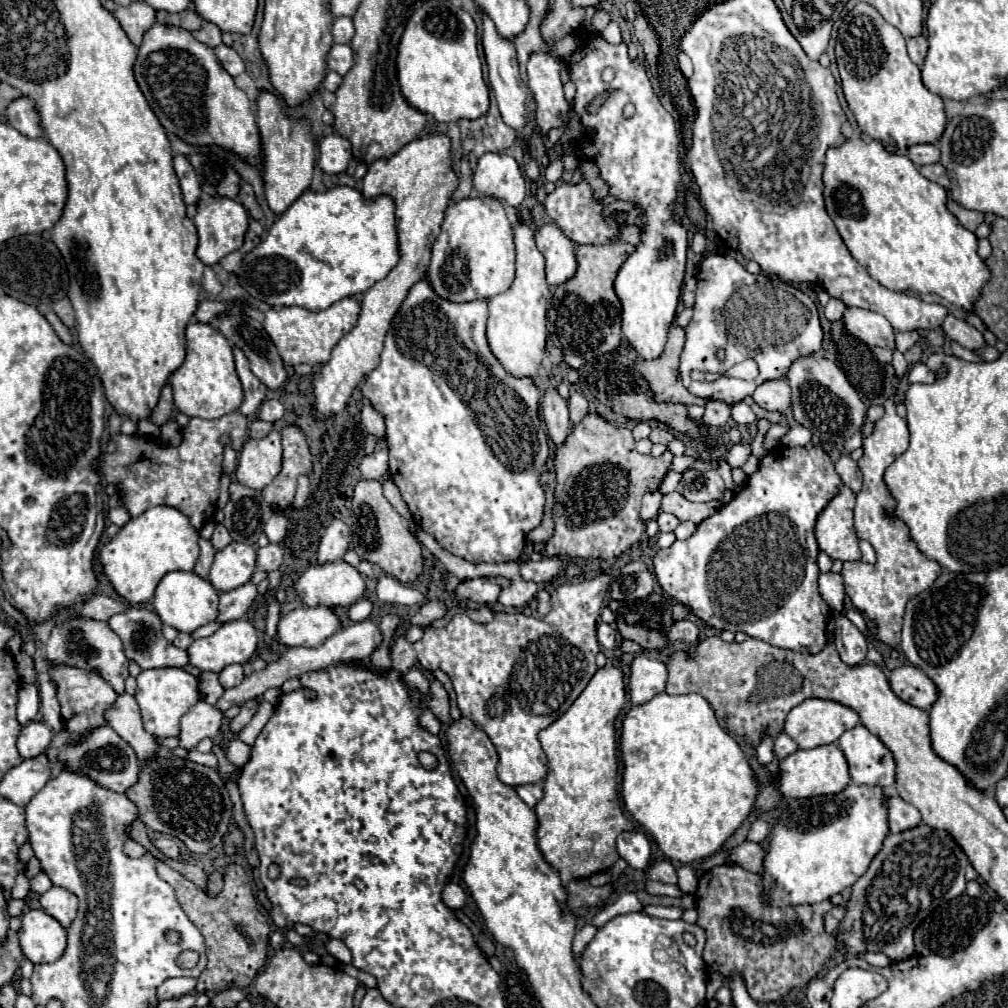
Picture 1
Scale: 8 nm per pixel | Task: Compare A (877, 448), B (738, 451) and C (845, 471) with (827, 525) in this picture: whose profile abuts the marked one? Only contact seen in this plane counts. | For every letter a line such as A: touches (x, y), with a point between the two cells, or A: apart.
A: touches (853, 518)
B: apart
C: touches (850, 489)

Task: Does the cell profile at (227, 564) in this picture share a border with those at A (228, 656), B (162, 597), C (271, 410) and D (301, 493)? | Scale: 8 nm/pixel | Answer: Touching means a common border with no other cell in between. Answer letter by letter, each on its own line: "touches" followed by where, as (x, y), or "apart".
A: apart
B: touches (213, 586)
C: apart
D: apart

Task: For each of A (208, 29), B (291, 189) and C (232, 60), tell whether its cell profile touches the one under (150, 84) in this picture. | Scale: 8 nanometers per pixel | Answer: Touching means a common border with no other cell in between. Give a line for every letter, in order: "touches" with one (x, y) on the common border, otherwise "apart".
A: touches (202, 42)
B: touches (259, 137)
C: touches (221, 64)

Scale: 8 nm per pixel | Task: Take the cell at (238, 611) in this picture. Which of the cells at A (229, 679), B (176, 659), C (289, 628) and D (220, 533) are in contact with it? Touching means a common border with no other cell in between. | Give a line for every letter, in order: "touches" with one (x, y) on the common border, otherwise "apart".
A: apart
B: apart
C: apart
D: apart

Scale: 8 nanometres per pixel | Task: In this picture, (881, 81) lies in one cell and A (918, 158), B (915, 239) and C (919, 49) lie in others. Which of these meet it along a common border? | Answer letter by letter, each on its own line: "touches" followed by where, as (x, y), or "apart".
A: touches (923, 143)
B: touches (878, 142)
C: touches (909, 56)

